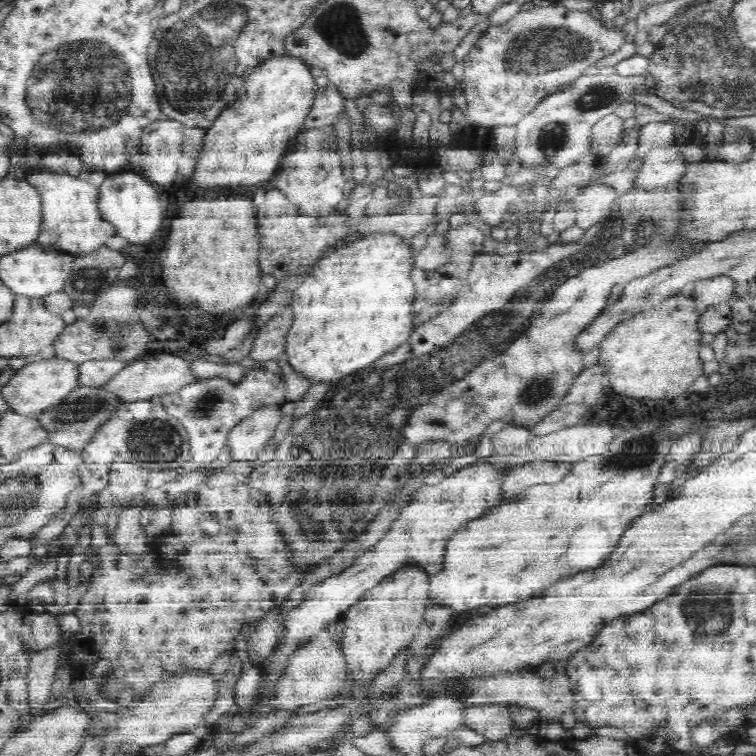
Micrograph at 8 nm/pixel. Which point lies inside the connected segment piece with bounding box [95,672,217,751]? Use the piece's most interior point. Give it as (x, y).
(176, 705)

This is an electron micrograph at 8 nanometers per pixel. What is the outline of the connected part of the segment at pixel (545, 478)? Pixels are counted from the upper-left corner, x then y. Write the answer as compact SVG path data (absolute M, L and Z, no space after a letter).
M530 461L511 468L504 485L504 498L515 500L530 485L558 484L572 472L573 462Z

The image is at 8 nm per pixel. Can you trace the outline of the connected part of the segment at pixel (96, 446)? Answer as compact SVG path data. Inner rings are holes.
M150 400L126 401L120 412L110 418L94 438L82 449L85 462L79 469L80 483L85 492L99 492L110 480L114 462L134 462L136 466L148 466L150 470L180 468L190 458L188 429L176 417L168 414L164 405Z

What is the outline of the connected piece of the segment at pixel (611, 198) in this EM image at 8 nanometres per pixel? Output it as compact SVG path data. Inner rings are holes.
M592 186L576 196L576 224L588 228L606 216L612 204L619 198L618 192L612 186Z

